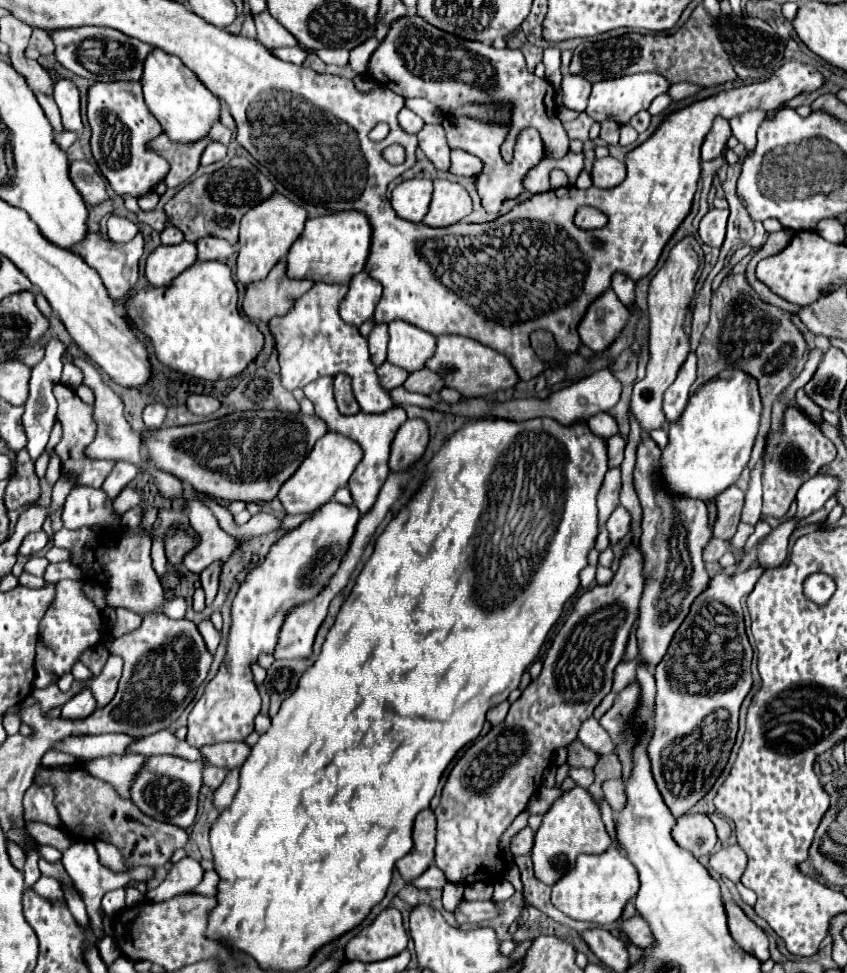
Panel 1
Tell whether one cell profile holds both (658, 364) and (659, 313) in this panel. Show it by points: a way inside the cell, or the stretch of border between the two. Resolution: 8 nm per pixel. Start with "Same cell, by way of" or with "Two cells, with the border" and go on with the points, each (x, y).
Same cell, by way of (657, 339)

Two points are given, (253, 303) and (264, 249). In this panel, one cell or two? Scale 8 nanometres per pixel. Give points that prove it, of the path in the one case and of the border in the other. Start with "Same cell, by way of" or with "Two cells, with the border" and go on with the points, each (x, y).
Two cells, with the border (247, 285), (264, 280), (272, 271), (272, 268), (280, 260), (286, 258)

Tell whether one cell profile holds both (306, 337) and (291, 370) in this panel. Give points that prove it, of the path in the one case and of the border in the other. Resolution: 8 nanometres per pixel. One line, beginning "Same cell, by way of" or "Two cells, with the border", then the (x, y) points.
Same cell, by way of (301, 359)

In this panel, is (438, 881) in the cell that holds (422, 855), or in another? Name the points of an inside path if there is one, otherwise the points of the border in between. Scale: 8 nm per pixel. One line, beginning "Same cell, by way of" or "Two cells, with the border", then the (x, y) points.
Two cells, with the border (411, 883), (412, 880), (415, 880), (416, 878), (418, 878), (418, 876), (421, 876), (433, 863), (435, 863)

